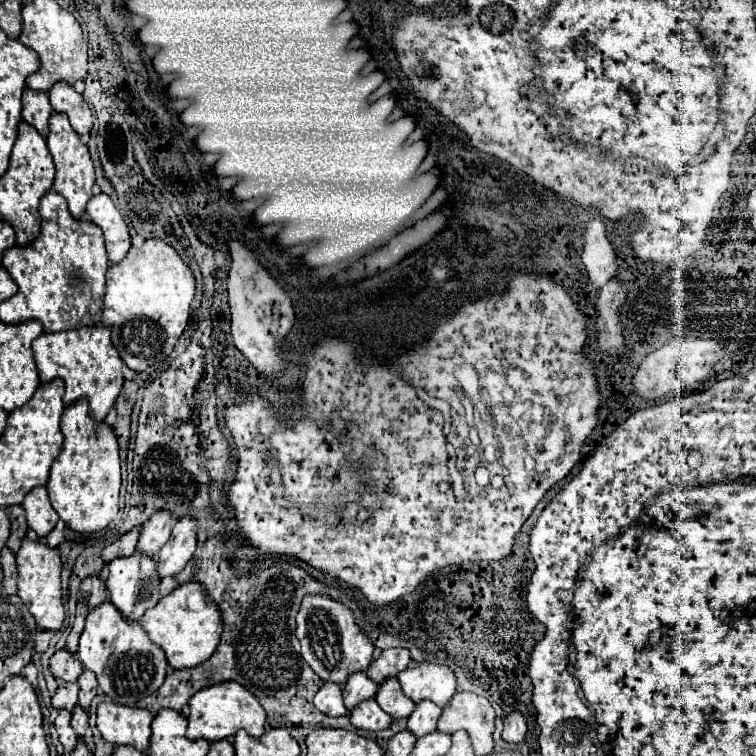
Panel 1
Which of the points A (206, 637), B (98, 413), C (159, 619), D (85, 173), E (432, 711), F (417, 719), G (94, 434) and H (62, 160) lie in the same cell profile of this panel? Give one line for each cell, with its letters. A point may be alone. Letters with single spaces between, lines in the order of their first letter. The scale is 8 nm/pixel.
A C
B
D H
E F
G

